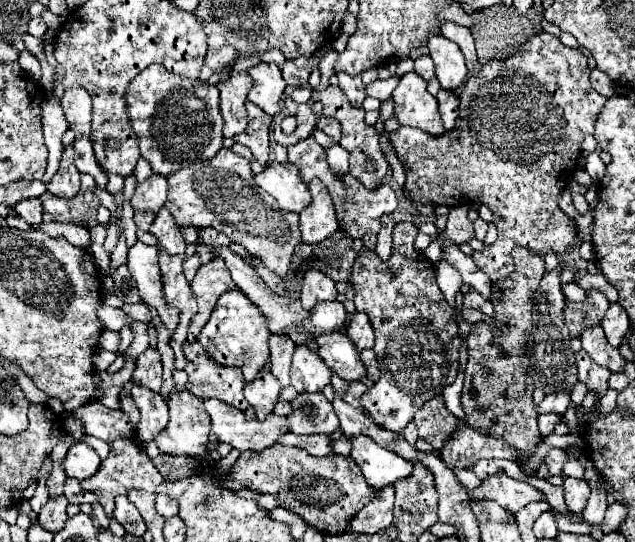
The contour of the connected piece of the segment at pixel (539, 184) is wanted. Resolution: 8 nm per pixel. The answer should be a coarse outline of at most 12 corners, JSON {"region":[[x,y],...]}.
{"region":[[549,33],[467,77],[459,117],[391,133],[417,201],[479,201],[499,239],[567,253],[557,199],[607,97]]}

